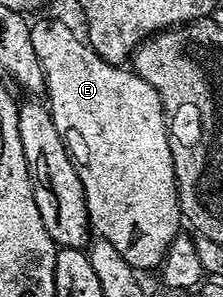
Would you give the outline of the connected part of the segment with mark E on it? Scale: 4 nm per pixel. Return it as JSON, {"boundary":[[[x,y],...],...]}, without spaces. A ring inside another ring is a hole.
{"boundary":[[[58,18],[35,21],[30,27],[30,35],[32,48],[36,48],[36,56],[40,56],[44,68],[44,94],[50,97],[48,109],[56,124],[56,132],[60,132],[78,169],[93,233],[108,240],[135,271],[160,267],[169,246],[180,233],[178,225],[183,225],[184,219],[178,203],[178,181],[172,164],[168,119],[162,111],[158,89],[139,78],[133,69],[106,62],[81,37],[78,39],[74,35],[68,23]]]}

